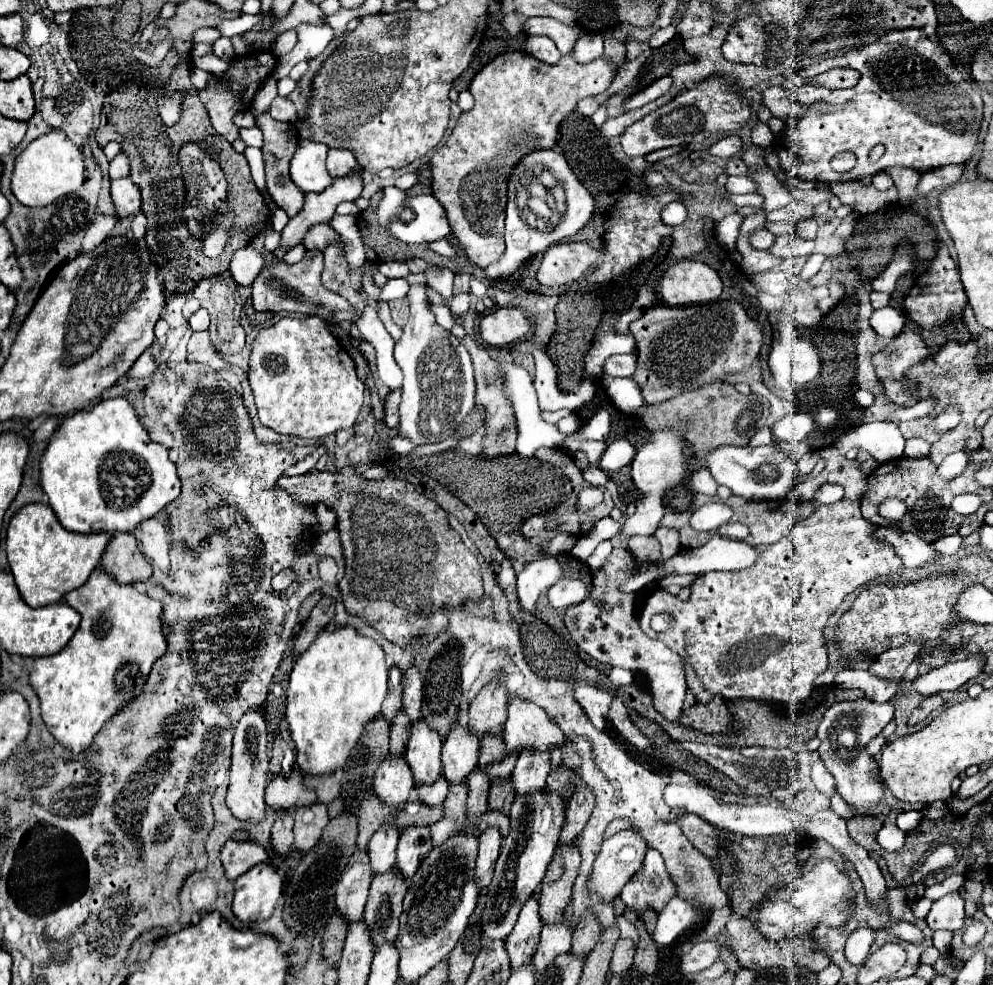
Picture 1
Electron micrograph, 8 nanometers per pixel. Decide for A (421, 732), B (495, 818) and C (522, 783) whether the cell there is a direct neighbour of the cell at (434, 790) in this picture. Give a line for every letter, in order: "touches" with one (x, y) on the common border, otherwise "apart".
A: touches (431, 782)
B: apart
C: apart

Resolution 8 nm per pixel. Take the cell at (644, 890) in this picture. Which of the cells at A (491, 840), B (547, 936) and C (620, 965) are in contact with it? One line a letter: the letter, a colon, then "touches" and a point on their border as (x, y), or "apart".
A: apart
B: apart
C: apart

